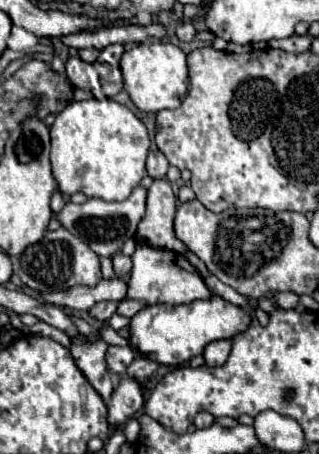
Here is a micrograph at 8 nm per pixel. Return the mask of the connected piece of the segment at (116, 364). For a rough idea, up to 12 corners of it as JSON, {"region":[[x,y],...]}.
{"region":[[109,347],[107,365],[115,375],[125,375],[133,361],[131,347]]}

